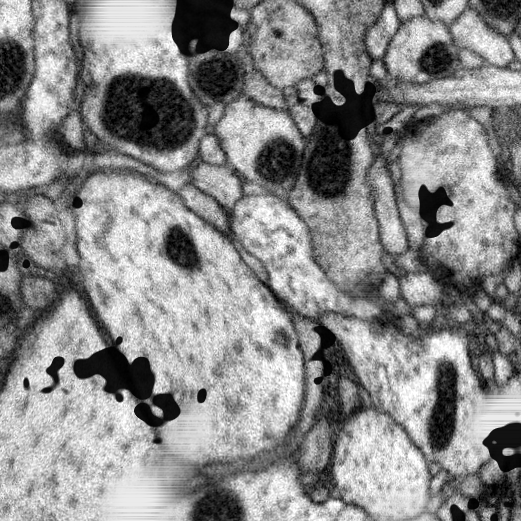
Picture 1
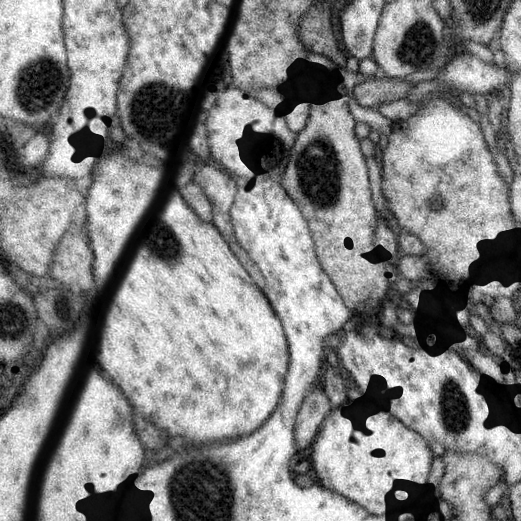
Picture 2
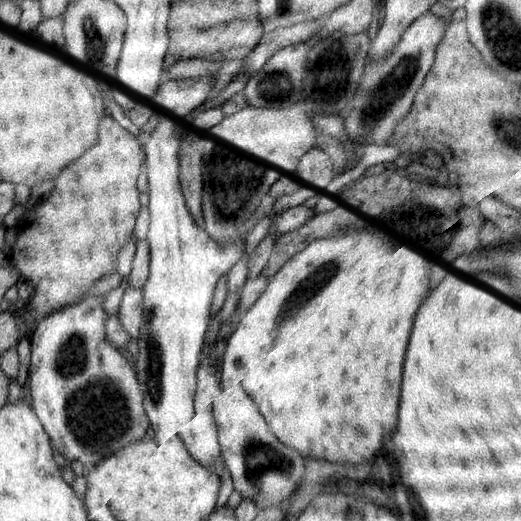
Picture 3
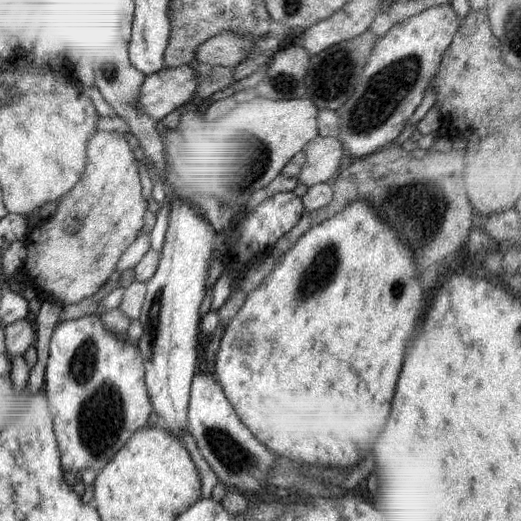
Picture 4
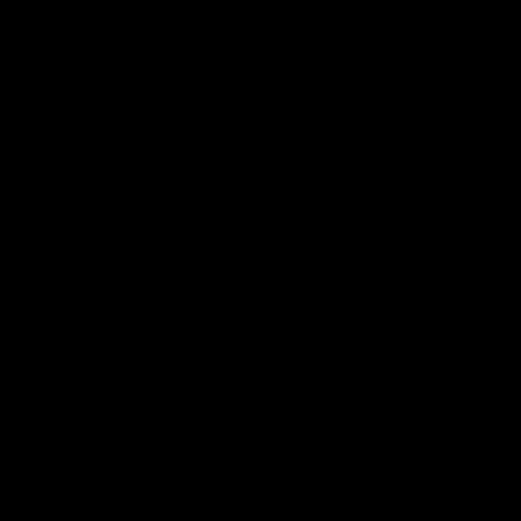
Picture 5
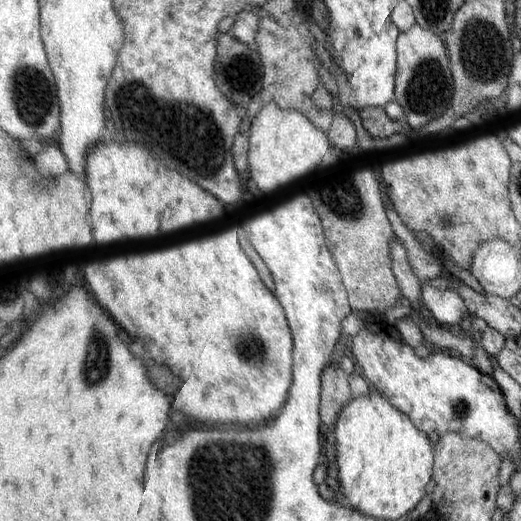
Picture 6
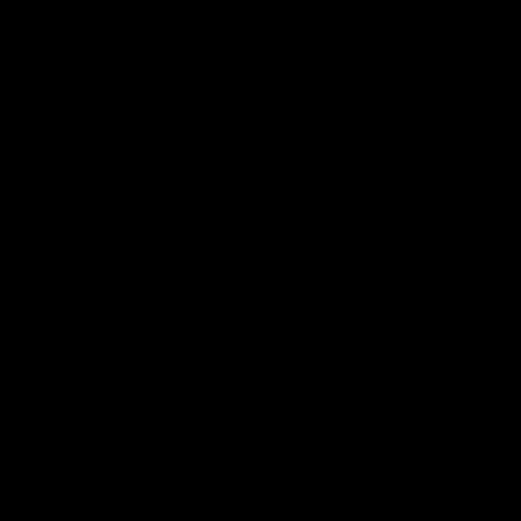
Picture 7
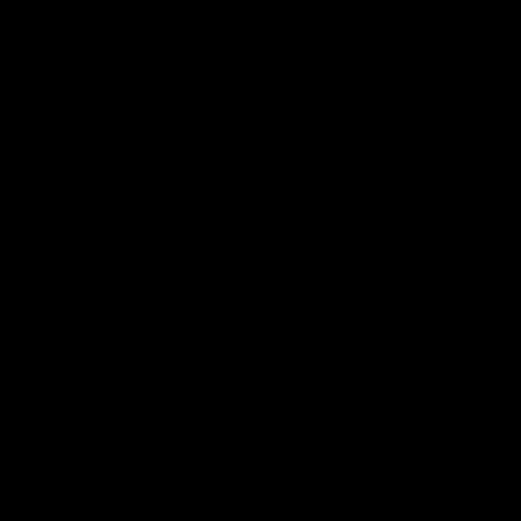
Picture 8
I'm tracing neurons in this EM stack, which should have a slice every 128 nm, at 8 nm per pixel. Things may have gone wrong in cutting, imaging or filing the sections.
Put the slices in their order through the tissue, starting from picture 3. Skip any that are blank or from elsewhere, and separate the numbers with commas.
3, 4, 1, 2, 6

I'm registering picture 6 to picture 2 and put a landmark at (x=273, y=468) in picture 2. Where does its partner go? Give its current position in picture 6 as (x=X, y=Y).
(x=288, y=473)

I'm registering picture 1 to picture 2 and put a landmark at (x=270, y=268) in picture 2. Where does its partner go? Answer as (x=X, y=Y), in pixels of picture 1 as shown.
(x=279, y=263)

